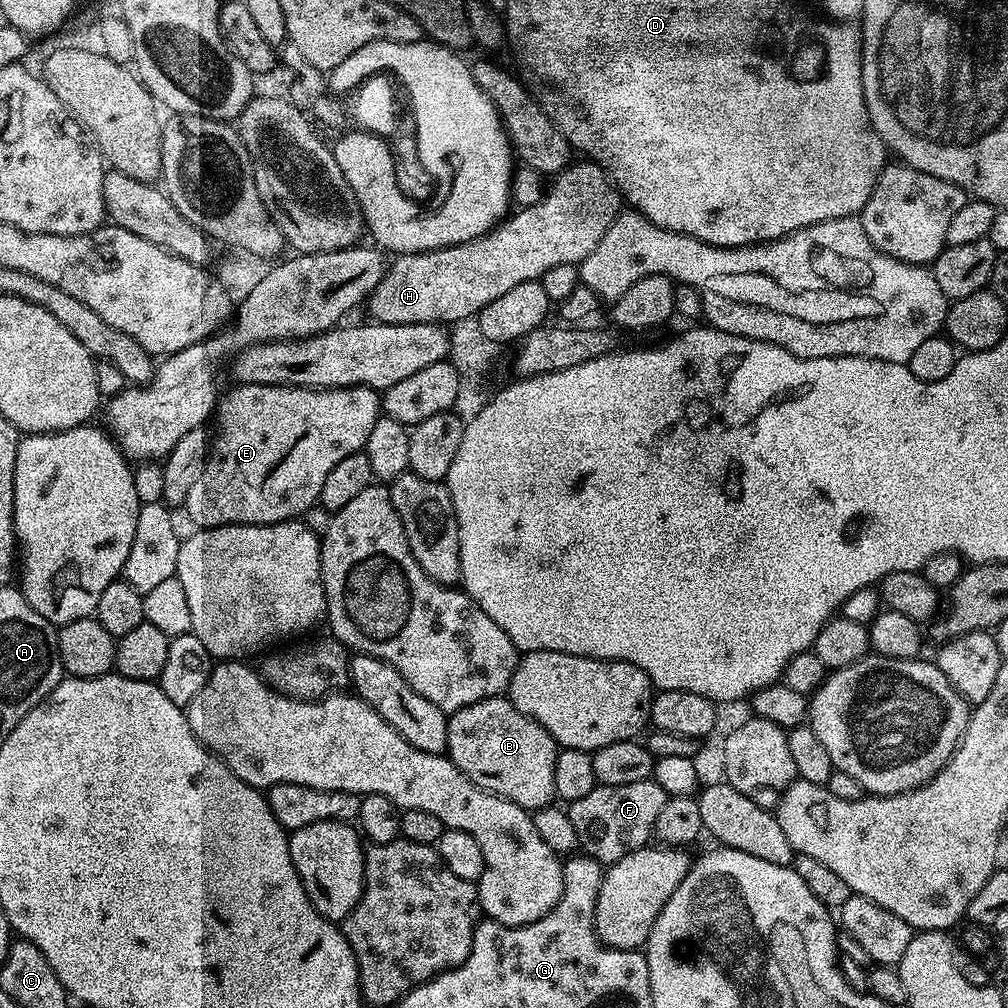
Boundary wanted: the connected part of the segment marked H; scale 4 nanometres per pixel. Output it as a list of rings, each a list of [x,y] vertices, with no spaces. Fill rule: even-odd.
[[[587,158],[569,163],[567,168],[557,172],[547,185],[542,202],[529,208],[513,211],[484,236],[474,238],[465,244],[439,248],[429,252],[405,252],[387,265],[383,278],[372,291],[366,302],[366,309],[377,323],[381,324],[438,324],[452,326],[455,320],[468,320],[480,315],[480,311],[494,298],[506,294],[506,290],[519,286],[521,282],[540,280],[548,270],[562,263],[579,265],[587,258],[590,250],[602,242],[602,234],[610,230],[612,223],[622,211],[622,197],[616,185],[608,179],[607,172],[599,164]]]

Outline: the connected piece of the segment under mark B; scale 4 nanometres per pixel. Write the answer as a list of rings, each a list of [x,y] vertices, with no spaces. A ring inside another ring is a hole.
[[[504,696],[474,702],[448,716],[447,757],[472,783],[529,810],[547,808],[556,796],[556,739],[538,722],[526,718]]]

